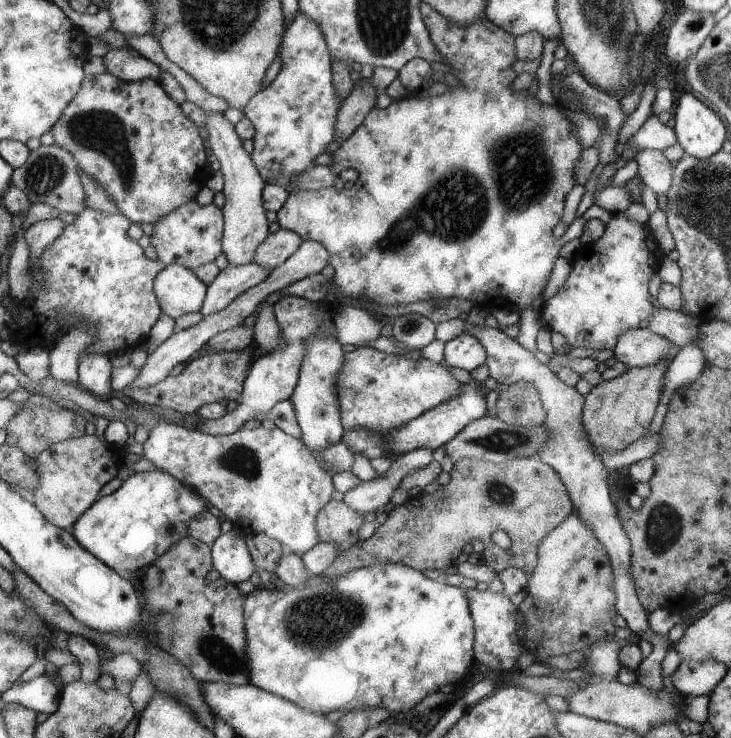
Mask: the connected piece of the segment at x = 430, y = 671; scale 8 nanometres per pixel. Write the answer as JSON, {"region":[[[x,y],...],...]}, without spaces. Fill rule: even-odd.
{"region":[[[389,562],[376,563],[373,566],[361,567],[351,572],[343,573],[335,579],[327,580],[321,575],[311,575],[301,584],[285,585],[282,589],[254,588],[244,595],[243,602],[246,657],[249,665],[249,684],[263,689],[268,693],[283,697],[309,713],[325,715],[338,710],[346,713],[349,710],[366,709],[375,706],[387,709],[390,714],[407,712],[419,703],[429,692],[435,692],[446,684],[459,682],[459,678],[473,664],[471,644],[474,644],[474,624],[471,624],[470,605],[467,600],[467,590],[446,585],[441,579],[429,579],[421,571],[407,565]]]}

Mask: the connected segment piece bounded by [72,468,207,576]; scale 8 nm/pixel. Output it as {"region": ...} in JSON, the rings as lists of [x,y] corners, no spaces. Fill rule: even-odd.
{"region":[[[155,468],[148,472],[133,474],[121,483],[121,487],[113,493],[99,497],[80,516],[80,519],[72,527],[72,533],[82,544],[88,553],[97,557],[103,564],[115,570],[119,574],[129,576],[137,575],[143,566],[153,563],[159,555],[177,544],[179,539],[187,536],[187,526],[191,519],[207,512],[204,504],[207,501],[195,492],[195,489],[184,485],[179,479],[169,473]]]}

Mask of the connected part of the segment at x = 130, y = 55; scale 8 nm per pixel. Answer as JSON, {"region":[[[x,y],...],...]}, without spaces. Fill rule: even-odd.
{"region":[[[132,48],[109,49],[103,56],[106,72],[122,81],[158,80],[162,70]]]}

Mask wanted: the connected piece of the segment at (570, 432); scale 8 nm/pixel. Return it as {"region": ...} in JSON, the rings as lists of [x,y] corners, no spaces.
{"region":[[[466,321],[464,322],[464,332],[470,333],[482,343],[486,352],[485,363],[488,368],[488,376],[493,378],[499,386],[509,386],[511,383],[523,381],[537,389],[540,403],[545,411],[542,424],[546,430],[546,439],[539,450],[532,454],[531,458],[551,465],[551,468],[558,472],[570,496],[573,512],[577,513],[579,518],[593,530],[597,540],[606,549],[610,564],[614,567],[617,614],[625,620],[626,626],[631,632],[646,639],[652,646],[649,655],[641,659],[639,666],[634,670],[636,681],[654,691],[663,689],[660,662],[665,658],[665,652],[667,652],[670,642],[665,638],[665,635],[652,633],[647,628],[647,614],[640,605],[633,579],[629,574],[630,542],[620,520],[615,515],[616,508],[609,496],[607,484],[609,471],[603,466],[599,455],[592,451],[582,427],[584,396],[579,394],[574,387],[559,382],[555,373],[551,372],[547,365],[539,362],[532,352],[529,352],[523,345],[508,337],[505,333],[493,327],[471,327]]]}

